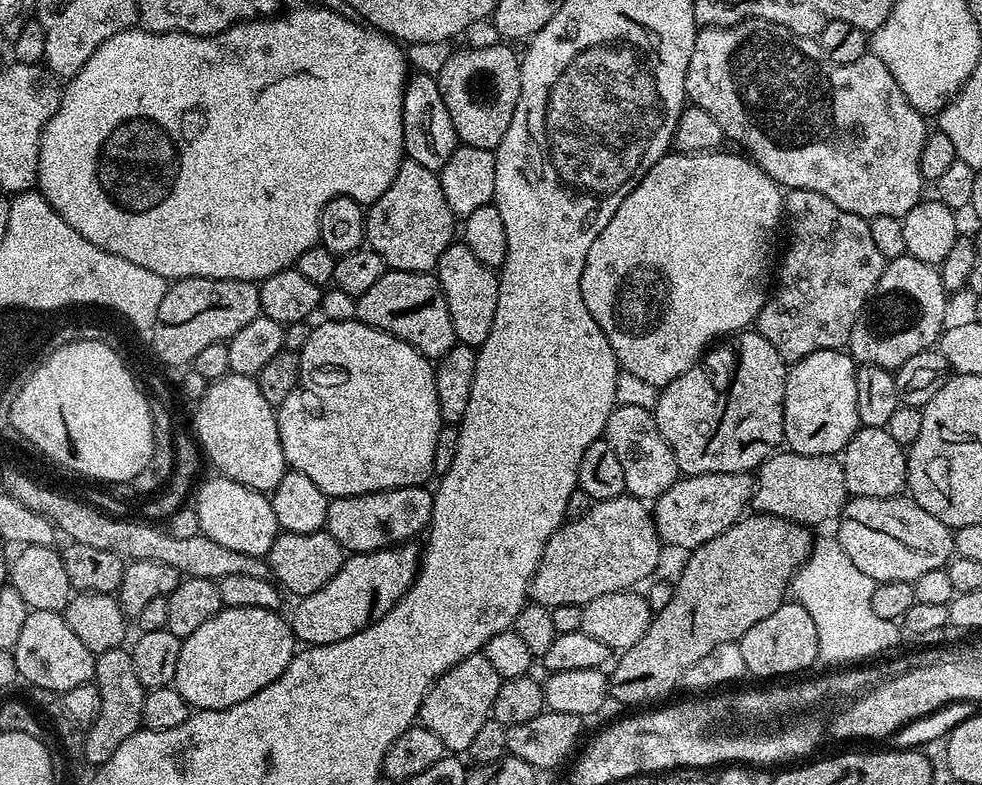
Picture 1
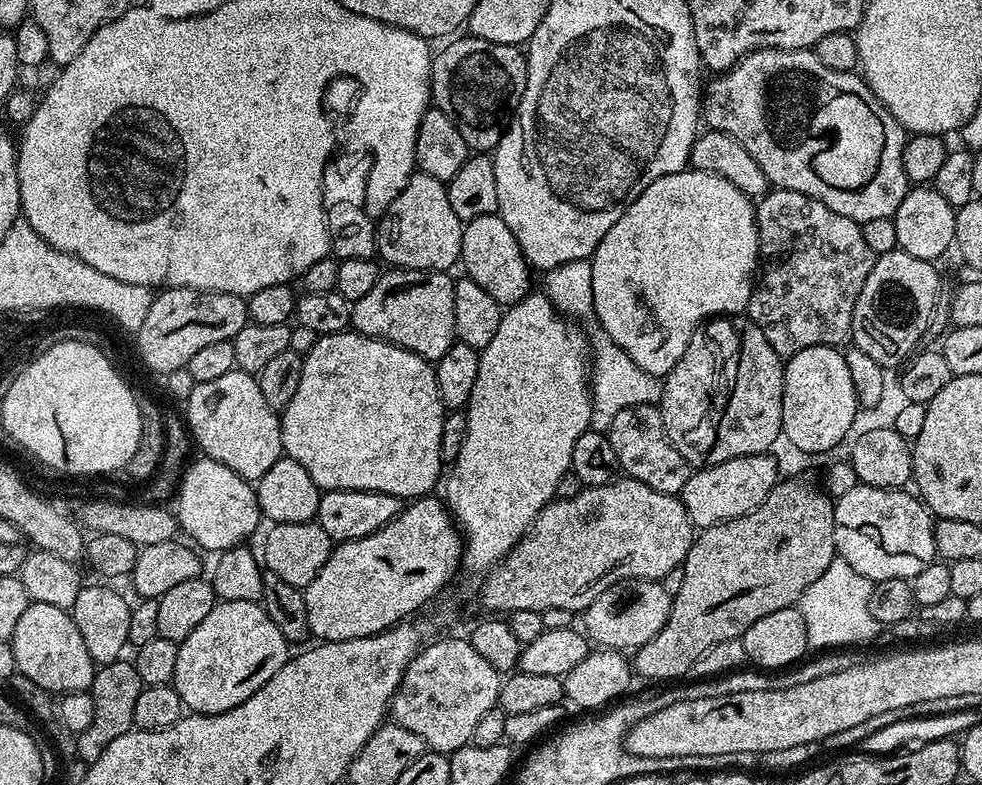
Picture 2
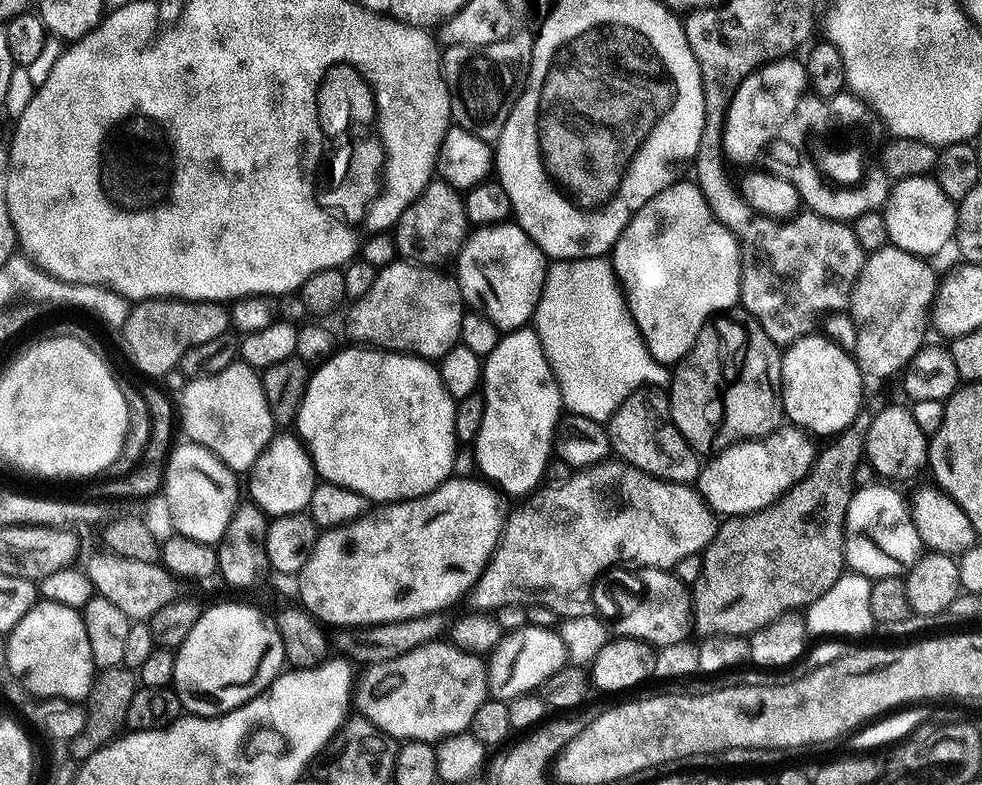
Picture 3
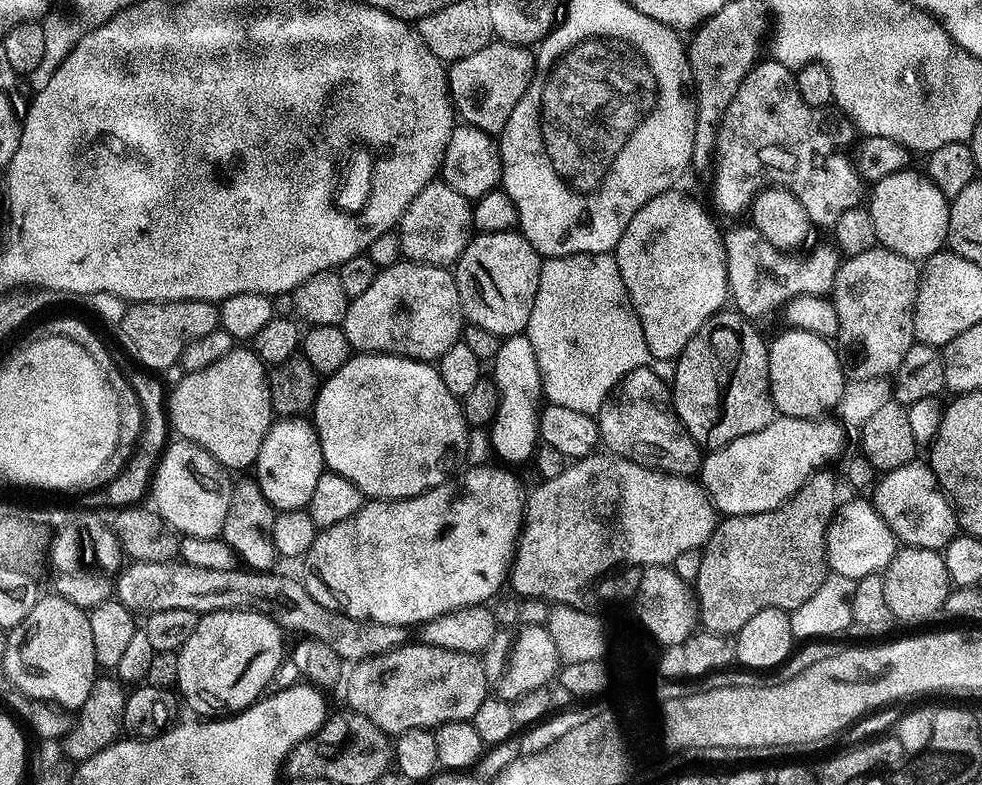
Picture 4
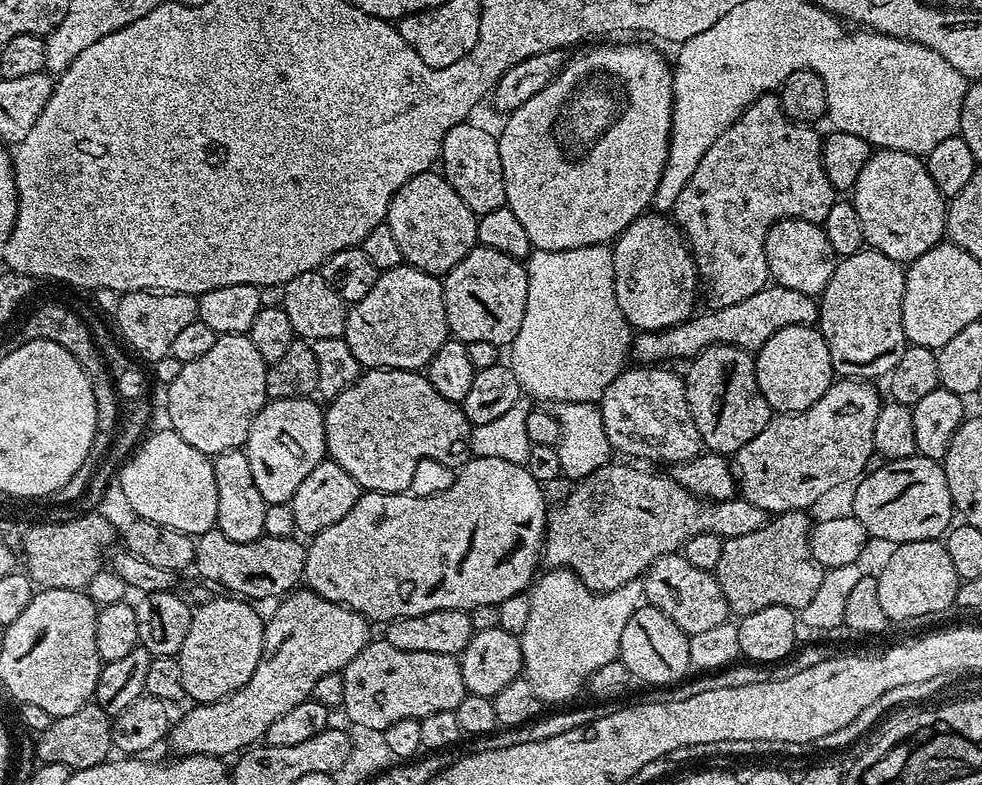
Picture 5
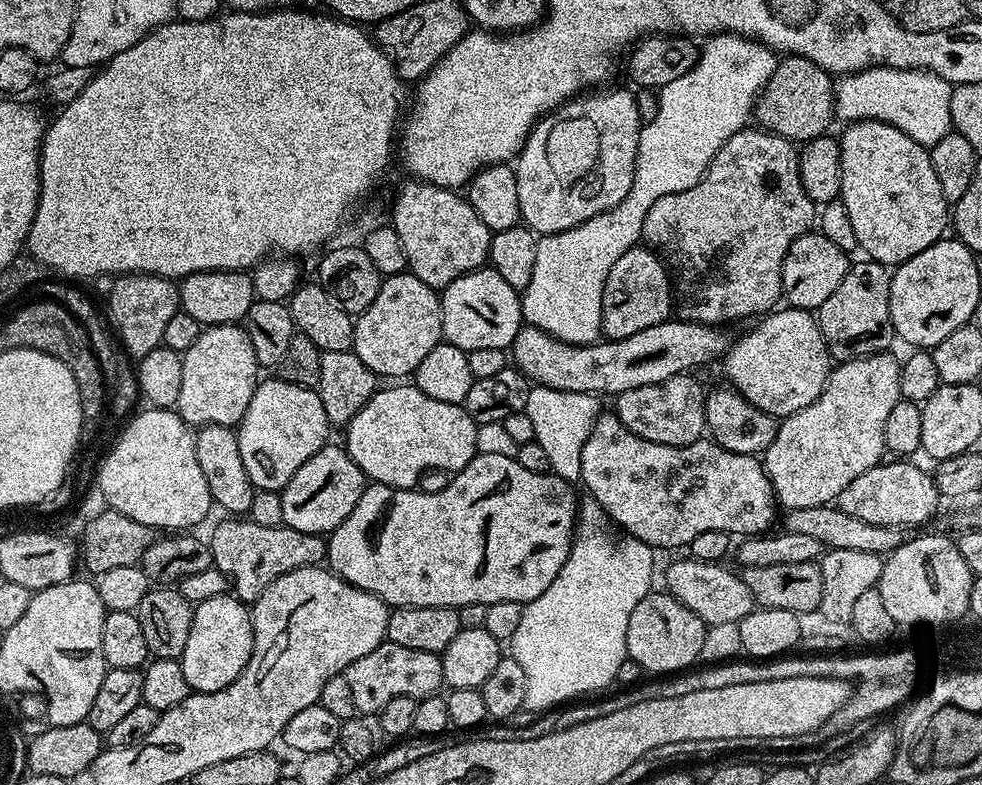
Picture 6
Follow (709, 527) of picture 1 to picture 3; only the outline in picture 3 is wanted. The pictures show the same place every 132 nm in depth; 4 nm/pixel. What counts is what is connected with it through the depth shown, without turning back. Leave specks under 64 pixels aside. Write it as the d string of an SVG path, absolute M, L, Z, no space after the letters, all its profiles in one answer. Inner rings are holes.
M781 426L759 440L741 440L717 452L700 469L698 491L701 499L713 513L724 518L749 516L751 512L770 506L812 467L813 441L806 439L798 428Z

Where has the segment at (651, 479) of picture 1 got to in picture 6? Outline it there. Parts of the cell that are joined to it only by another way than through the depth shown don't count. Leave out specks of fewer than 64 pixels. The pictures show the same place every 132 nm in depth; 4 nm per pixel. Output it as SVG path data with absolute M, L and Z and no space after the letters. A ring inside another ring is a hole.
M685 374L683 376L675 376L674 378L666 378L666 382L654 382L650 386L634 386L634 390L626 390L615 397L616 408L614 408L614 414L623 422L628 430L634 434L638 434L638 438L646 438L650 442L662 442L666 446L686 446L687 444L693 444L696 440L701 439L706 432L706 406L704 405L706 388L703 388L694 377L695 375Z

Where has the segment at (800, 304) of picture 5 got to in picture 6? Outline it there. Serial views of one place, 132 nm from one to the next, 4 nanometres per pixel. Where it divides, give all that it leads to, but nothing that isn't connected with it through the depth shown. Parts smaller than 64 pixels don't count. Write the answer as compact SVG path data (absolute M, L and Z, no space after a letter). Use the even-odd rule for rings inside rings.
M669 318L658 326L646 326L646 330L638 330L638 334L630 334L626 338L595 344L567 344L540 328L524 326L514 338L510 356L515 367L523 372L533 385L541 388L593 394L601 394L600 392L619 394L626 390L634 390L634 386L650 386L654 382L666 382L666 378L683 376L696 370L692 368L700 368L711 360L719 361L730 347L730 339L728 340L724 332L727 331L723 327L714 324L698 324L695 320Z

